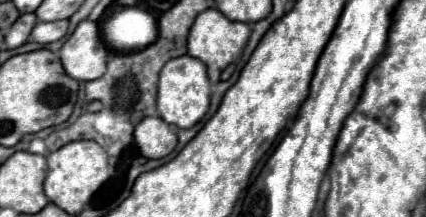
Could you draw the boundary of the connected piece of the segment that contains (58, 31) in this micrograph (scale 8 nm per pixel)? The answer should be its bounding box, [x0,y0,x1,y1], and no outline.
[31,19,69,45]

